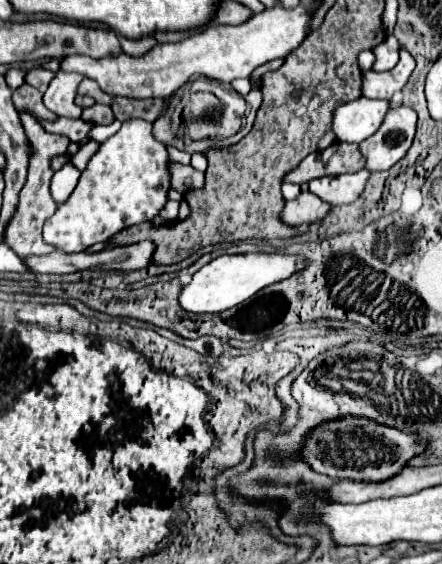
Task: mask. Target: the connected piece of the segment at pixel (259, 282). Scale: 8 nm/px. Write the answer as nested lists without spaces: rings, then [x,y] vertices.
[[[244,253],[244,255],[222,255],[208,265],[204,265],[192,281],[180,293],[180,305],[190,313],[220,313],[230,307],[240,305],[250,299],[260,289],[280,283],[294,273],[308,267],[304,255],[284,255],[284,253]]]

